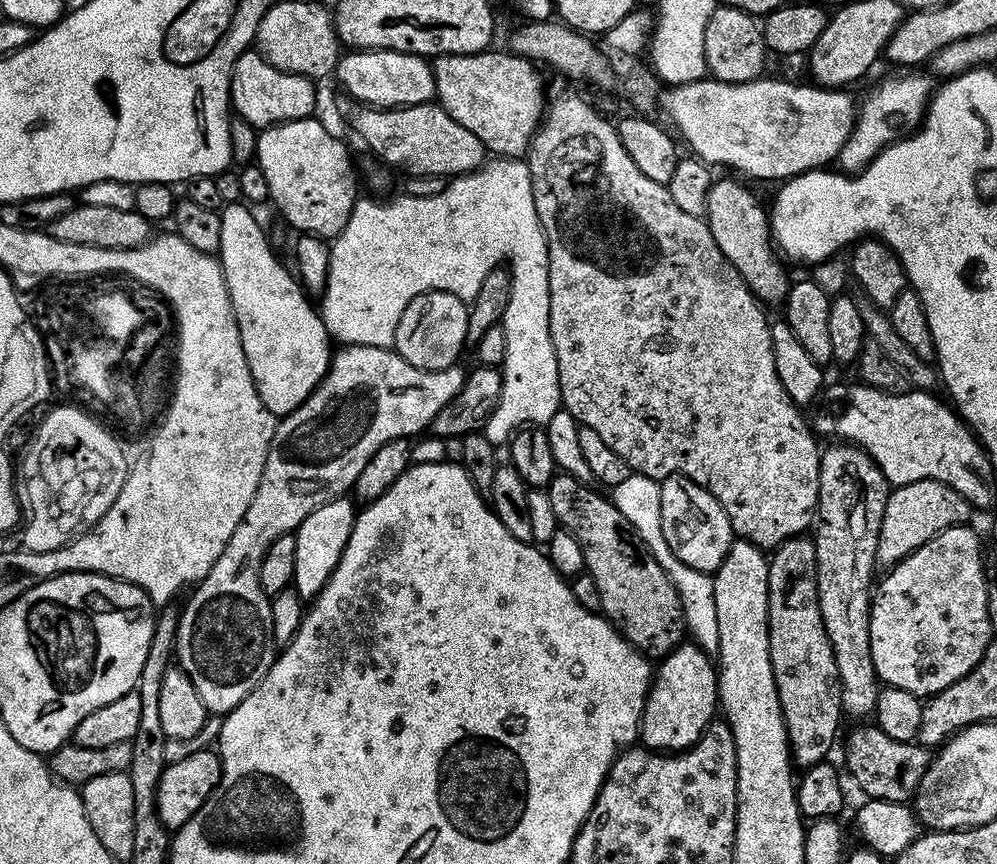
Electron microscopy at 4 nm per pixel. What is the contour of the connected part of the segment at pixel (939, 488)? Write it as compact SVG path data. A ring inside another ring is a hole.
M919 480L893 487L888 493L886 510L882 514L882 530L878 530L876 563L881 569L893 568L914 549L930 542L942 530L958 528L969 523L974 509L958 490L937 480Z

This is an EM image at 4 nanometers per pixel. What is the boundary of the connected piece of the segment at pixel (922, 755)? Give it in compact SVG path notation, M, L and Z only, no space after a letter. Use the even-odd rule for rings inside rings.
M856 728L848 736L848 745L844 748L848 759L848 772L856 779L856 784L865 793L865 797L874 800L888 800L891 804L908 802L916 795L916 788L928 769L929 749L919 742L903 744L882 729Z

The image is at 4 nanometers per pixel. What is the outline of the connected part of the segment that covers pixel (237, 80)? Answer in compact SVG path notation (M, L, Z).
M255 50L243 52L232 67L230 82L230 108L250 126L257 130L272 128L276 124L284 124L287 120L306 120L313 115L316 108L317 85L298 74L286 74L270 62L266 62Z

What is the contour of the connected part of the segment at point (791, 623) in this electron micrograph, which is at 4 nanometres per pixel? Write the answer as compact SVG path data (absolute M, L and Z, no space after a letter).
M801 534L787 540L771 553L768 561L768 637L770 638L770 662L774 670L774 682L778 686L778 698L788 731L788 747L795 763L801 769L821 763L836 736L836 720L832 717L832 704L824 700L820 691L824 679L836 676L836 663L832 643L828 641L822 626L822 614L818 610L816 589L816 546L807 535Z

